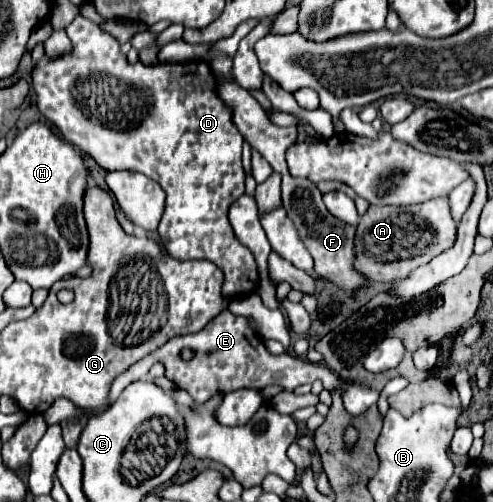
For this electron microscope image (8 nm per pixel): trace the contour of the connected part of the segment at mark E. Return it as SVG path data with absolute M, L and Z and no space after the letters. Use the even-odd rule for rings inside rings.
M225 311L219 317L215 317L203 331L193 333L193 335L173 337L163 347L159 347L157 351L153 351L145 359L134 363L127 373L119 375L113 383L113 387L111 387L111 395L109 395L111 403L117 399L117 395L127 385L146 375L151 365L157 363L157 361L165 365L165 377L171 379L173 383L177 383L181 389L185 389L193 397L193 401L199 403L199 405L209 401L209 397L215 397L217 393L229 393L229 391L237 391L237 389L243 389L243 387L263 389L267 385L279 385L279 387L285 387L285 389L293 391L295 387L305 385L305 383L311 385L313 381L321 381L323 389L327 389L329 393L345 387L341 397L343 397L343 405L345 405L347 413L351 413L351 415L359 415L359 413L367 411L379 399L379 391L369 389L367 385L363 385L359 381L341 379L337 373L327 369L325 365L303 361L303 359L299 359L295 355L289 355L289 353L271 355L265 349L261 337L251 329L247 317L235 317L231 311ZM183 349L193 349L195 357L191 361L181 359Z

